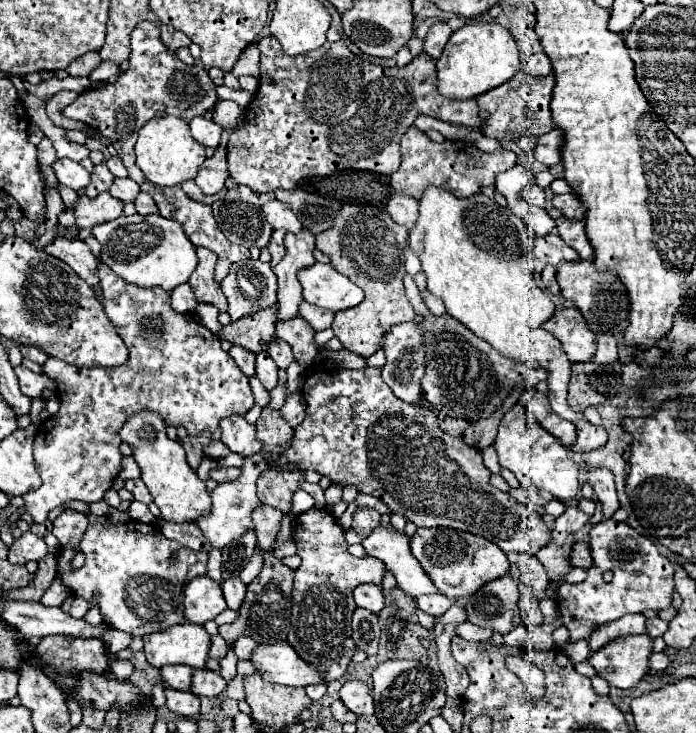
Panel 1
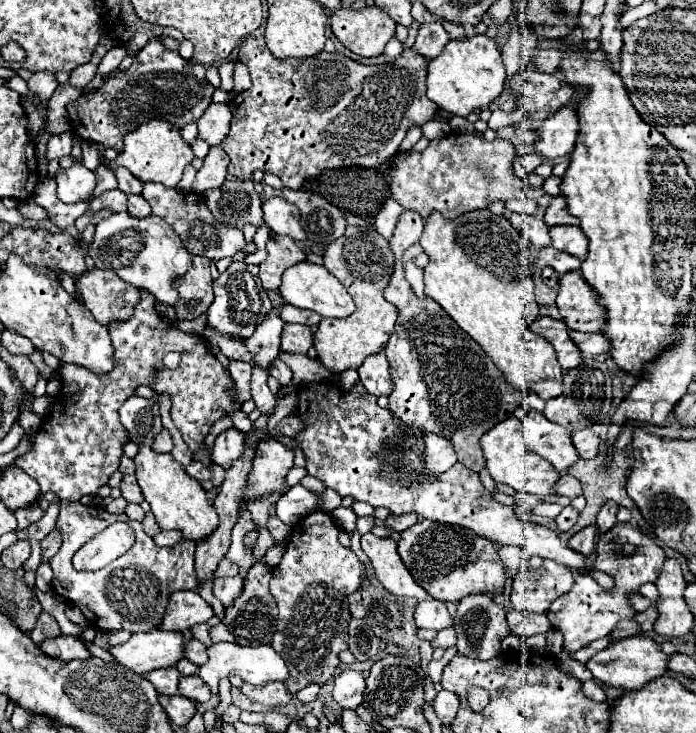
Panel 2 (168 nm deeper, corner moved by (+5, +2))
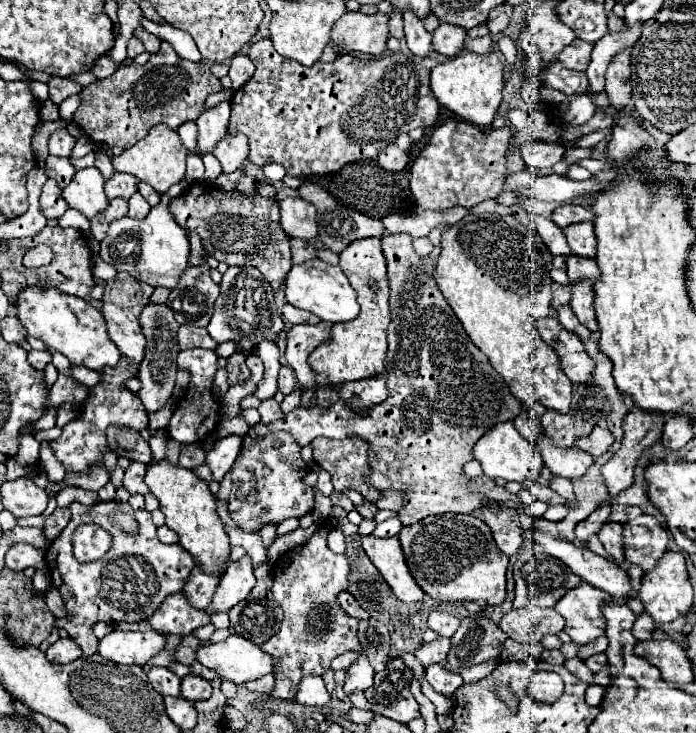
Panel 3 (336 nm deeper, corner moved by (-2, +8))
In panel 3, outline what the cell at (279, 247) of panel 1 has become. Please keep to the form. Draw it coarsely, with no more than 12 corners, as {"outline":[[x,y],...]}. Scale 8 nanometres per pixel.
{"outline":[[292,238],[292,262],[316,258],[310,242]]}

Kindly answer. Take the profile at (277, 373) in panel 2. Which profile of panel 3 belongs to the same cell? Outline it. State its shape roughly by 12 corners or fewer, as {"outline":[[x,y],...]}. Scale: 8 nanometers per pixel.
{"outline":[[282,368],[278,390],[288,396],[294,390],[294,372]]}

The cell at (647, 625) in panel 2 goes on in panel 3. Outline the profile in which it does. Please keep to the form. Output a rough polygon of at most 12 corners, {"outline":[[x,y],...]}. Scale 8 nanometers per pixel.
{"outline":[[644,612],[634,624],[640,642],[650,640],[656,624]]}

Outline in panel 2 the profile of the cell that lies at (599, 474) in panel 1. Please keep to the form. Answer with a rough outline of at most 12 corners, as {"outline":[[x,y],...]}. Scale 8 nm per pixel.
{"outline":[[613,500],[601,506],[597,528],[601,534],[617,522],[619,506]]}

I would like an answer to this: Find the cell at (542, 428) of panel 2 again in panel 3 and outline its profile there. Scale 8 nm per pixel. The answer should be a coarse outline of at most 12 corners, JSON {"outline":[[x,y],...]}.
{"outline":[[540,436],[538,450],[552,474],[582,478],[594,458],[560,450]]}

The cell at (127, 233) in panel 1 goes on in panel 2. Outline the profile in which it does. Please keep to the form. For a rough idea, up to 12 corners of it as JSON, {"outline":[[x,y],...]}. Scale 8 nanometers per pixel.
{"outline":[[159,216],[95,226],[97,268],[175,306],[193,254]]}

